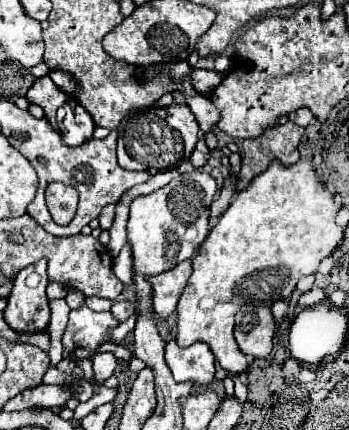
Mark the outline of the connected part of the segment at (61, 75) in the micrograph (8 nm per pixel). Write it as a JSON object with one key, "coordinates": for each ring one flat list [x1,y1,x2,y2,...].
{"coordinates":[[51,71,49,77,51,77,61,89,69,91,71,95,75,95,75,85,77,85,77,83,75,83,75,79,73,79,71,73,65,73,65,71]]}

